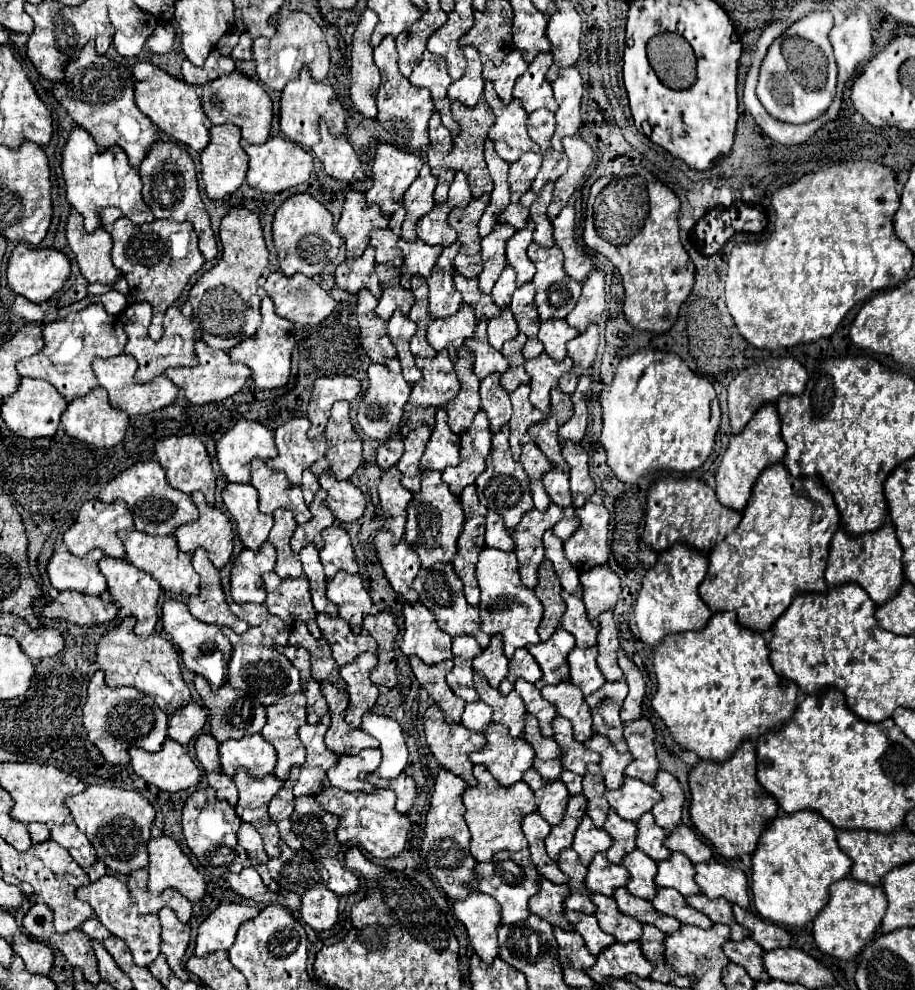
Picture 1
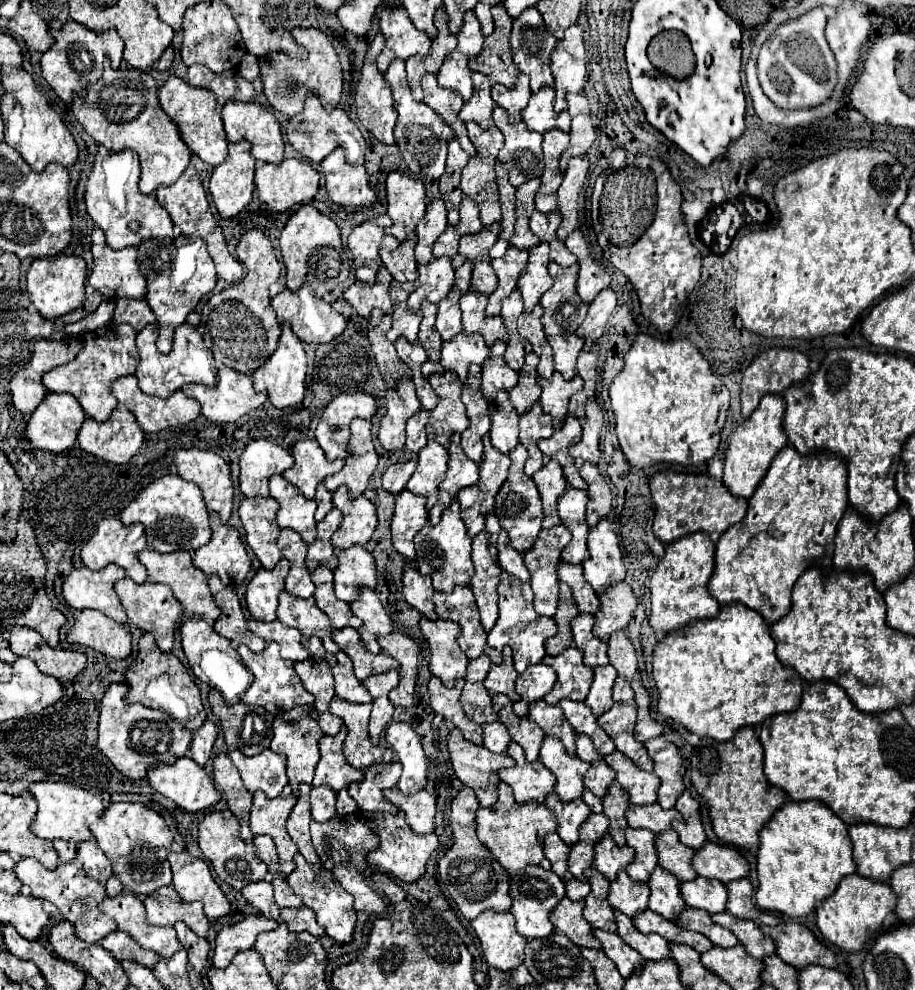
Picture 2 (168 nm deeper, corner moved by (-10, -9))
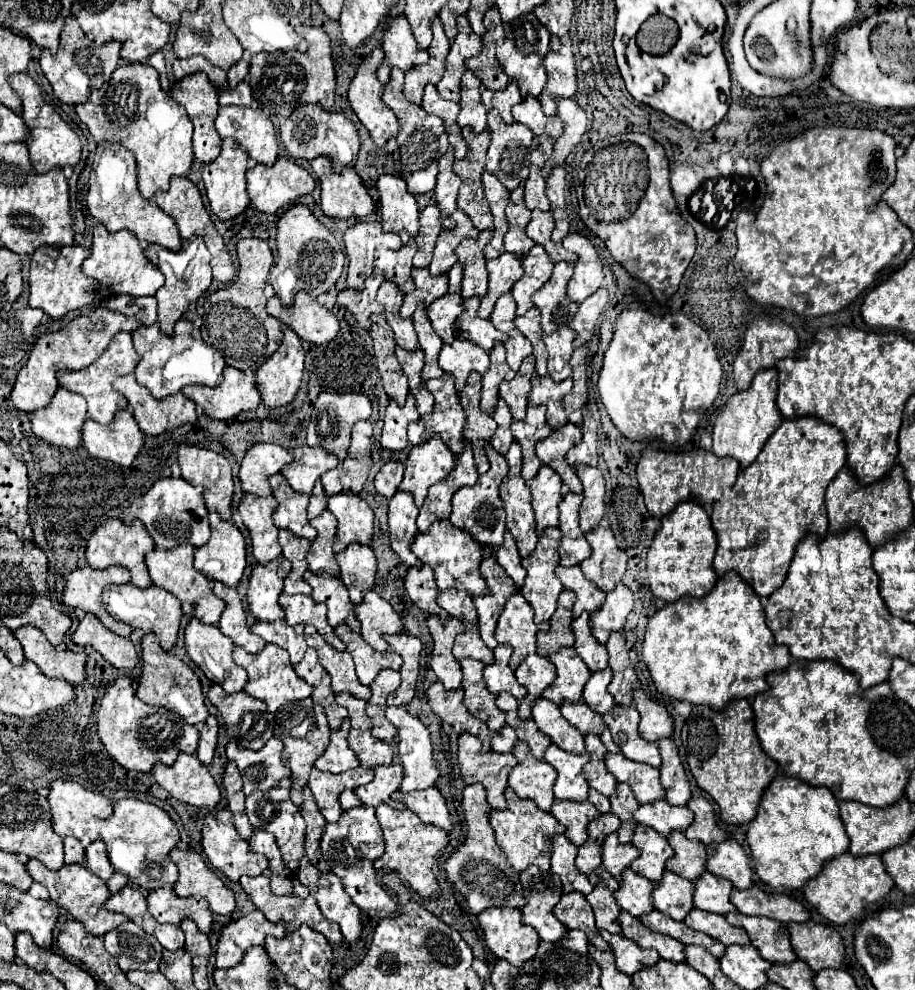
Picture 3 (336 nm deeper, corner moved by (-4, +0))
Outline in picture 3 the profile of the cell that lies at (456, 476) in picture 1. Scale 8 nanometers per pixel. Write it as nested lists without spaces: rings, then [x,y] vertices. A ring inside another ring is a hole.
[[[490,443],[486,445],[484,453],[486,453],[486,457],[490,461],[490,471],[486,475],[480,475],[476,485],[458,489],[458,493],[452,497],[452,517],[450,517],[450,523],[454,527],[470,533],[472,539],[478,541],[480,545],[498,547],[500,543],[504,543],[504,531],[506,531],[506,513],[504,513],[504,505],[500,501],[500,495],[498,495],[498,487],[500,487],[502,479],[508,473],[508,463],[506,463],[504,455],[496,453],[496,449],[492,449]]]

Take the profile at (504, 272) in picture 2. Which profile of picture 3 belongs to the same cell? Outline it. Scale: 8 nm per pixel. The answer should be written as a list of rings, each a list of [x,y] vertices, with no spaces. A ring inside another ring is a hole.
[[[504,251],[500,257],[490,259],[486,267],[488,267],[488,293],[480,303],[478,315],[484,319],[490,319],[498,297],[504,293],[510,293],[514,283],[522,277],[522,265],[512,253]]]

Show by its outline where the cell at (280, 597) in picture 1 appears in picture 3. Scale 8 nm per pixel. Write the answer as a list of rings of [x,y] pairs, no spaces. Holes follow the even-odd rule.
[[[280,595],[280,605],[286,611],[286,623],[288,625],[314,625],[318,629],[318,633],[336,649],[336,651],[344,651],[344,643],[334,635],[334,629],[328,627],[326,621],[326,609],[324,605],[312,601],[312,597],[306,595]]]

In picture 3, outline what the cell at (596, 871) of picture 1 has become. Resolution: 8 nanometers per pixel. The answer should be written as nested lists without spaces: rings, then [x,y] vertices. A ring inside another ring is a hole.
[[[626,869],[620,881],[620,889],[616,891],[616,899],[624,911],[628,911],[634,917],[640,917],[654,911],[652,891],[654,891],[654,881],[640,877],[632,869]]]

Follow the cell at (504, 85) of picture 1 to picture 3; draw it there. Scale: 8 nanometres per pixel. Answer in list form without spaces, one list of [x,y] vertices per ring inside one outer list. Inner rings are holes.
[[[510,81],[504,91],[490,91],[490,89],[482,91],[482,103],[484,103],[484,107],[486,109],[496,109],[506,125],[514,123],[510,109],[514,105],[518,105],[520,101],[522,101],[522,97],[520,97],[516,81]]]

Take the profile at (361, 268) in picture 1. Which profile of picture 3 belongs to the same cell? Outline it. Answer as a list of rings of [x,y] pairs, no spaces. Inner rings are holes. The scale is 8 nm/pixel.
[[[374,271],[366,281],[364,281],[364,289],[362,291],[352,291],[352,289],[344,289],[338,293],[338,303],[342,307],[346,307],[358,321],[358,325],[362,329],[370,329],[370,315],[380,315],[384,311],[384,307],[376,301],[376,291],[382,285],[384,277],[380,271]]]

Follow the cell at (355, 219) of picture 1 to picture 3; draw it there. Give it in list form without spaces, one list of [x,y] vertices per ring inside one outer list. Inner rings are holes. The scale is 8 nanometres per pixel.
[[[356,223],[346,229],[344,245],[348,255],[348,277],[346,283],[350,289],[362,289],[366,277],[374,269],[374,251],[378,245],[389,245],[389,249],[398,250],[401,238],[394,233],[384,233],[382,223]]]

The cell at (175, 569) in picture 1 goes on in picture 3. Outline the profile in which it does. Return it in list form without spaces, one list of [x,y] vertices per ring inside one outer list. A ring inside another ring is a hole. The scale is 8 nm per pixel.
[[[180,545],[176,549],[154,549],[146,555],[146,565],[152,577],[152,583],[170,591],[172,595],[176,595],[182,603],[182,613],[186,617],[196,617],[202,623],[208,625],[216,625],[222,611],[224,611],[224,601],[216,599],[212,593],[212,581],[208,577],[204,577],[200,571],[196,571],[192,567],[194,563],[194,547],[192,545]]]

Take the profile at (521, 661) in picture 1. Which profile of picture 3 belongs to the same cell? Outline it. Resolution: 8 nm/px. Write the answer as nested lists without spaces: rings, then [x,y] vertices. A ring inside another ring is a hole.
[[[534,653],[534,655],[528,655],[522,661],[522,665],[516,669],[516,679],[520,685],[524,685],[528,689],[526,699],[520,703],[518,715],[520,715],[520,719],[530,719],[534,701],[540,699],[544,689],[548,689],[554,683],[556,667],[552,665],[550,659]]]

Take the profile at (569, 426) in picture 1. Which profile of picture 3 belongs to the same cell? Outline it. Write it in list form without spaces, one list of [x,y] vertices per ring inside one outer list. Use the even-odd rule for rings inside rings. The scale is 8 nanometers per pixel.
[[[582,409],[582,415],[584,415],[584,425],[582,425],[584,439],[582,439],[582,443],[578,443],[574,449],[568,451],[566,461],[572,467],[576,467],[576,465],[596,467],[596,463],[598,463],[598,451],[596,451],[596,437],[598,435],[596,435],[596,425],[594,425],[592,415],[588,413],[588,409]]]

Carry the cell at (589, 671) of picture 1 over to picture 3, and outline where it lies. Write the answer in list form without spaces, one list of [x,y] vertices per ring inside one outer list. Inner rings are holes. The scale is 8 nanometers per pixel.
[[[604,669],[600,673],[592,673],[590,681],[584,685],[584,703],[596,713],[608,713],[616,707],[612,695],[606,691],[608,683],[612,681],[612,671]]]

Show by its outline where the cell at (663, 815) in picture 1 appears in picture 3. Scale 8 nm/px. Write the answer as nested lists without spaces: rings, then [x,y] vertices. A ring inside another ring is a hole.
[[[692,797],[688,809],[694,811],[694,823],[684,831],[688,839],[698,839],[706,845],[720,843],[728,837],[728,831],[720,829],[714,817],[714,807],[704,797]]]

